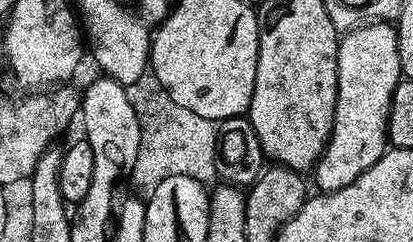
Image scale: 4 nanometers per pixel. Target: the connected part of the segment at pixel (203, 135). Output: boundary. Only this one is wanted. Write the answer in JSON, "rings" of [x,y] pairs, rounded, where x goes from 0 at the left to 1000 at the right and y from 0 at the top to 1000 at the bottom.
{"rings":[[[344,322],[315,360],[312,405],[334,467],[349,467],[361,434],[363,463],[344,483],[344,545],[324,702],[315,748],[324,752],[329,798],[356,822],[370,789],[404,736],[443,727],[465,731],[494,760],[513,764],[528,740],[523,562],[528,508],[489,488],[482,471],[431,438],[380,364],[378,335]]]}

